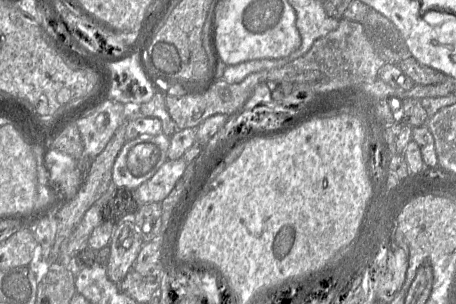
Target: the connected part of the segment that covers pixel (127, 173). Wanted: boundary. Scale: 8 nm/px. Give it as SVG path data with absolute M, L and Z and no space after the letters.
M162 132L126 141L113 165L112 184L135 190L168 160L169 146L170 137Z

